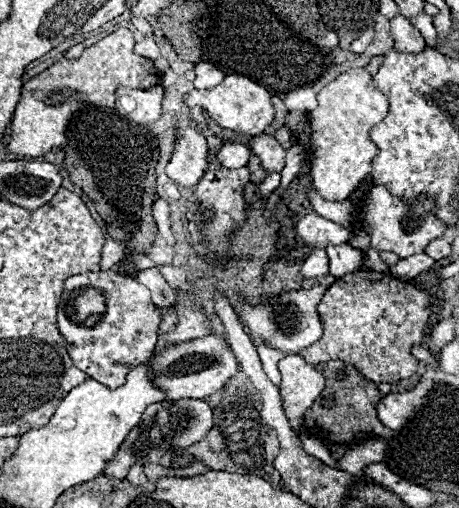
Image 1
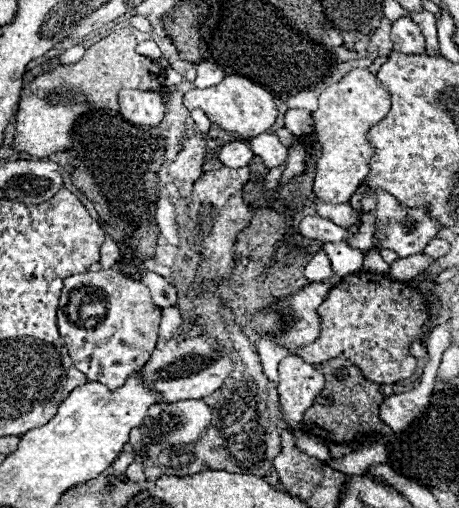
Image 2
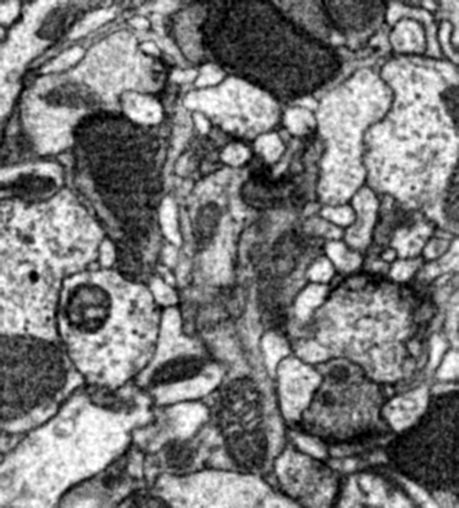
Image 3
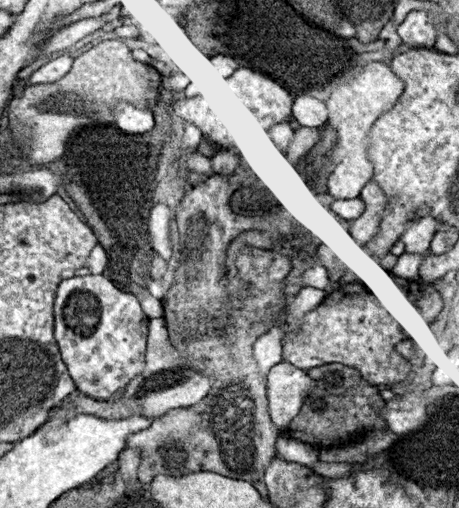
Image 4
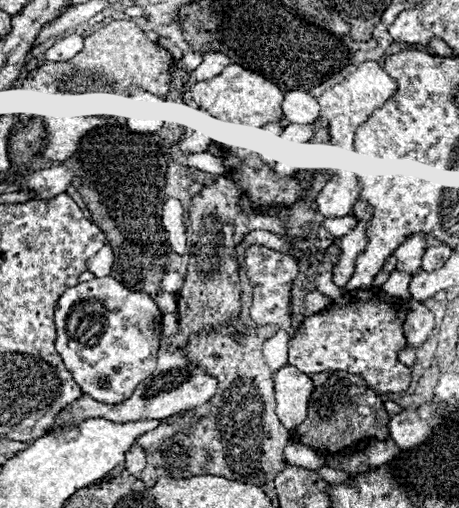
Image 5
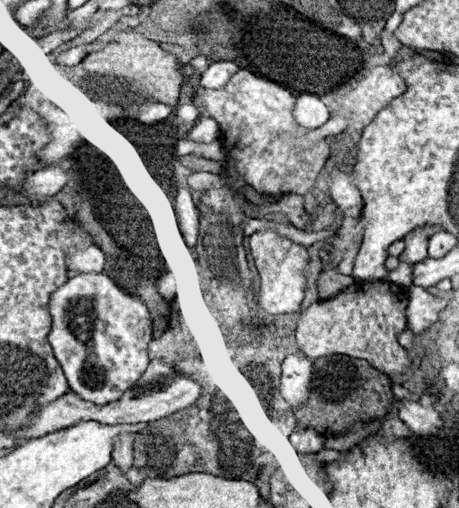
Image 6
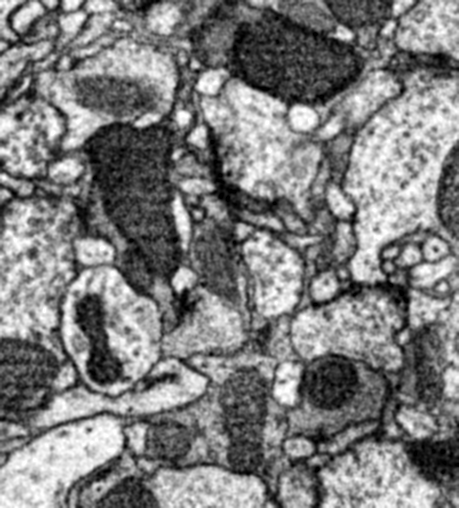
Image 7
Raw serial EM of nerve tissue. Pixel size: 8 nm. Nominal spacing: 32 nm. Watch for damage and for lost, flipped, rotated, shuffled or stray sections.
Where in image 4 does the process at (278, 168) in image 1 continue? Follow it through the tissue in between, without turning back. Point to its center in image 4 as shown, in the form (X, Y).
(282, 136)

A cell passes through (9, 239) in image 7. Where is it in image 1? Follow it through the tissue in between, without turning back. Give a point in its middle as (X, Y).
(9, 366)

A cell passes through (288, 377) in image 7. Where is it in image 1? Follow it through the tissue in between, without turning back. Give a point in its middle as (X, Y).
(301, 383)

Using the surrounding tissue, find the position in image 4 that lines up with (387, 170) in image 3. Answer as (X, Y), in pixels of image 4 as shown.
(395, 163)

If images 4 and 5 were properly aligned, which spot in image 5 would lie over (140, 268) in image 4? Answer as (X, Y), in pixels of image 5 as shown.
(152, 263)

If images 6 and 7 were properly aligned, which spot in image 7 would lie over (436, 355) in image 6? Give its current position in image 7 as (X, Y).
(434, 356)

